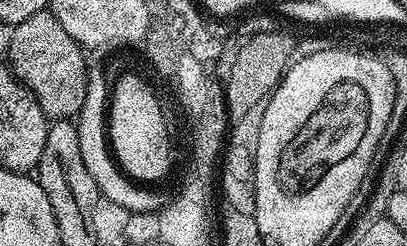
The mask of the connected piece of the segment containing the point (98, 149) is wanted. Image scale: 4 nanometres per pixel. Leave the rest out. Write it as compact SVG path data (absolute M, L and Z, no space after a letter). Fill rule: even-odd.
M85 98L82 106L74 117L74 123L78 128L78 150L81 151L82 162L85 163L86 170L90 173L90 178L94 179L95 185L102 198L114 202L121 211L127 213L146 213L160 211L161 208L167 207L172 200L172 196L160 190L158 186L147 186L139 184L132 180L121 171L119 165L111 154L111 147L107 139L107 111L109 101L92 100ZM86 120L88 120L89 128L86 128Z

